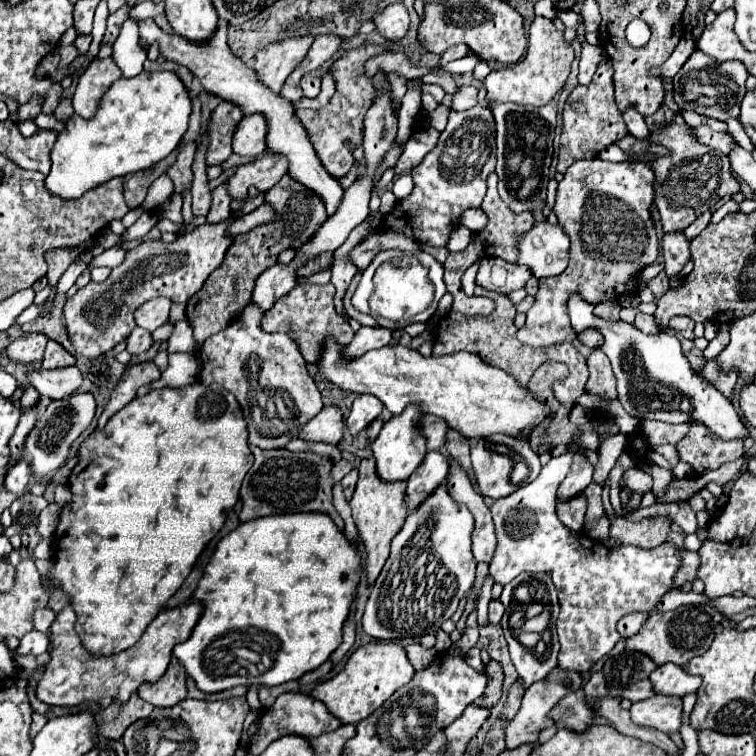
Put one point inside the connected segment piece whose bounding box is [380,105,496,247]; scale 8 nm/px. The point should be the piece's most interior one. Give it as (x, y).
(452, 178)

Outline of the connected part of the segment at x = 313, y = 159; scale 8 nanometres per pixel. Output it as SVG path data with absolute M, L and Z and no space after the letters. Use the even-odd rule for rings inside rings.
M154 19L138 21L138 29L140 29L140 39L146 41L148 47L158 43L160 55L170 59L170 61L174 61L174 63L180 63L180 65L188 67L200 79L200 83L202 83L202 87L206 91L214 93L220 99L226 99L226 101L232 101L232 103L240 105L246 115L252 115L252 113L266 115L266 119L268 119L268 135L266 135L268 149L288 157L288 161L290 161L288 173L296 181L302 181L302 185L306 185L308 189L314 189L314 193L318 193L318 197L322 197L326 201L328 215L332 215L338 209L340 199L342 199L342 187L340 187L338 179L332 177L324 169L322 161L318 159L318 155L316 155L316 151L314 151L314 147L310 143L310 135L308 135L306 127L296 117L294 105L288 99L280 97L280 93L274 93L262 81L258 81L256 71L250 69L246 63L242 63L230 51L228 43L226 43L228 25L218 25L214 35L208 41L190 41L190 39L180 37L176 33L166 33L164 29L160 29L156 25Z

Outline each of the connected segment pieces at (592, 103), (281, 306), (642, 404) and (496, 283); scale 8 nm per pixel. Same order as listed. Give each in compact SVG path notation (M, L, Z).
M604 57L588 85L576 85L566 99L564 113L562 113L562 135L560 135L560 155L558 155L557 171L564 173L574 161L578 159L592 159L608 145L622 139L628 129L622 121L622 113L618 113L618 105L614 99L614 85L612 85L614 69Z
M332 283L294 287L288 295L280 297L270 311L264 313L266 317L262 317L262 329L268 333L278 333L278 331L290 333L292 331L292 337L298 343L304 359L308 363L316 363L326 335L334 335L338 339L338 343L344 343L344 345L348 345L354 337L352 327L334 309L334 291L336 289Z
M572 293L566 301L572 327L582 333L586 329L598 329L604 335L602 351L608 355L616 381L618 381L618 399L624 409L636 419L656 419L664 423L684 423L684 421L702 421L714 435L724 441L730 439L748 439L748 427L740 421L732 403L722 397L712 385L706 385L692 369L688 359L680 349L680 341L668 333L644 335L640 329L634 329L632 323L624 321L606 321L594 315L594 305L584 301L580 293Z
M484 257L480 261L476 283L490 289L490 291L498 291L498 293L508 295L512 291L524 289L526 281L530 277L532 277L532 271L522 265L508 263L498 257Z

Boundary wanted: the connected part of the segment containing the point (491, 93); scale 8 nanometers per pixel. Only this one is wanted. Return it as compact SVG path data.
M536 17L530 25L528 33L528 47L524 59L500 69L500 71L490 71L488 77L484 79L484 87L488 91L488 97L494 101L512 101L520 105L546 105L552 101L552 97L564 87L570 65L574 59L574 51L570 45L564 43L562 33L556 31L552 25L552 19L546 17Z

